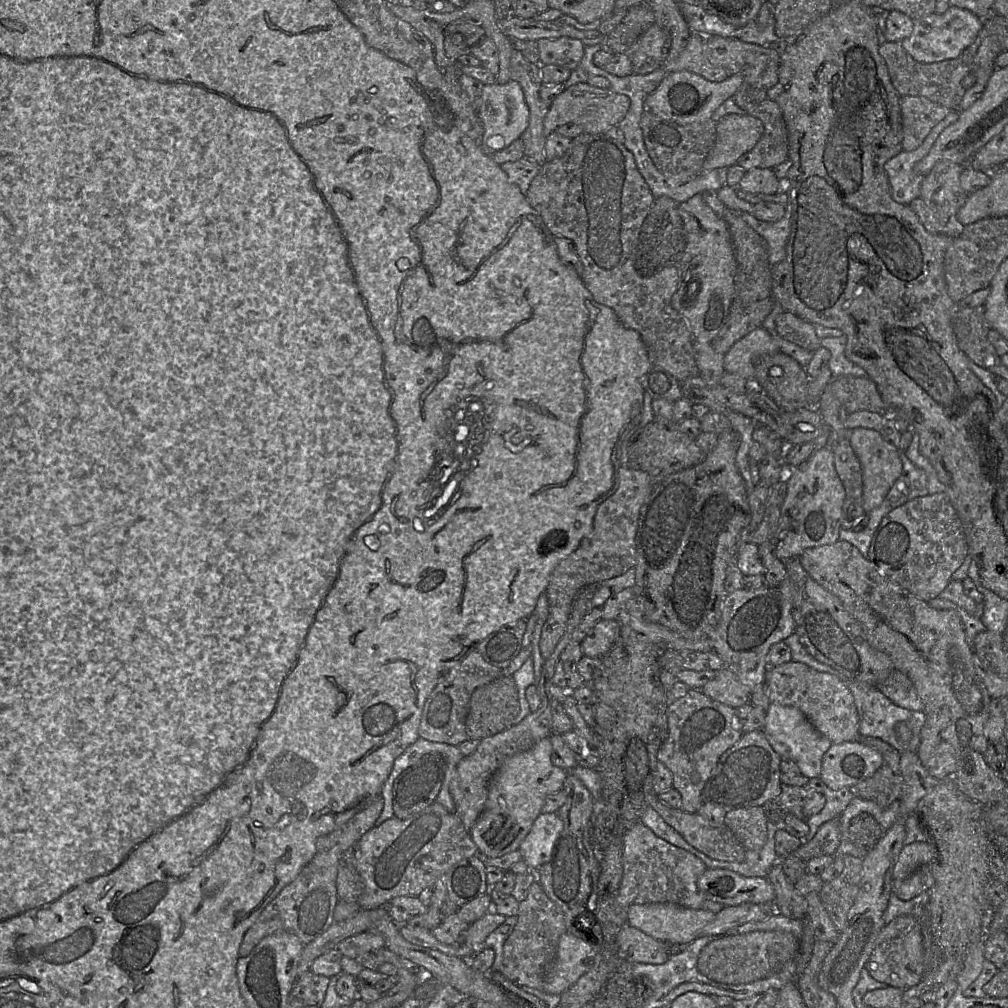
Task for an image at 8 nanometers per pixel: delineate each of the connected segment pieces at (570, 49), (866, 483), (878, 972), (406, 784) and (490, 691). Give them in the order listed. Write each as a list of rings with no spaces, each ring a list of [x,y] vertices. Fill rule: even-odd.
[[[569,37],[542,38],[536,43],[540,63],[543,65],[558,65],[573,70],[578,67],[584,54],[584,45],[578,39]]]
[[[852,429],[847,432],[847,440],[861,464],[863,508],[866,515],[868,515],[882,503],[894,482],[901,475],[902,463],[900,454],[883,439],[881,430]]]
[[[902,915],[884,925],[864,967],[872,978],[892,987],[908,989],[918,984],[924,973],[923,935],[919,922],[913,916]]]
[[[439,752],[424,755],[418,766],[411,767],[413,775],[401,779],[393,790],[394,817],[407,819],[432,804],[442,787],[446,759]]]
[[[501,675],[472,693],[466,733],[469,739],[481,740],[510,728],[519,719],[515,681]]]

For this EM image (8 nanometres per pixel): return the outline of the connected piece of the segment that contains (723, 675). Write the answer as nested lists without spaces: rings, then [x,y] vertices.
[[[729,668],[716,672],[715,677],[701,689],[706,696],[735,709],[750,702],[751,691]]]

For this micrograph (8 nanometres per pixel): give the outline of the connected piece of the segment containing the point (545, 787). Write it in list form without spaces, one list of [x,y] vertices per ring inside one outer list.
[[[545,737],[530,749],[507,758],[490,778],[484,809],[470,830],[470,836],[479,850],[479,855],[483,858],[500,857],[517,850],[531,829],[536,817],[542,813],[541,809],[545,799],[563,788],[567,773],[564,769],[552,763],[551,751],[550,738]]]

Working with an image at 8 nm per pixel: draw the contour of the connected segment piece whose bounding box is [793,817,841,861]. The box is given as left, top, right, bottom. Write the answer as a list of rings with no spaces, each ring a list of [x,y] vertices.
[[[836,817],[822,824],[814,837],[802,842],[793,854],[805,861],[820,856],[834,856],[840,843],[841,825],[839,817]]]

